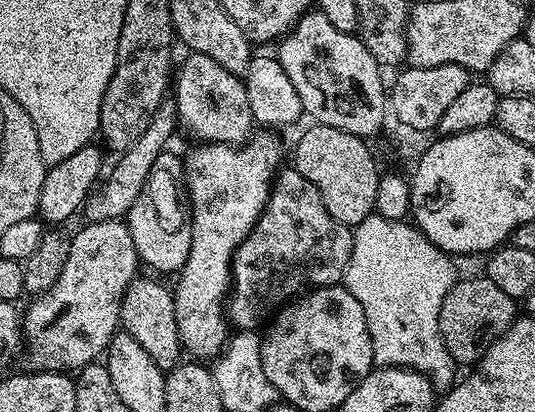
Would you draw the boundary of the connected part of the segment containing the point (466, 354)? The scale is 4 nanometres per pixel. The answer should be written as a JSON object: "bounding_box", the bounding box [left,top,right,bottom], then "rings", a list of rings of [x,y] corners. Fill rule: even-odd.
{"bounding_box":[439,278,517,365],"rings":[[[460,278],[449,289],[445,301],[441,301],[439,314],[439,335],[445,341],[445,349],[456,364],[474,365],[487,352],[487,348],[510,329],[517,318],[516,300],[499,288],[491,279]]]}

